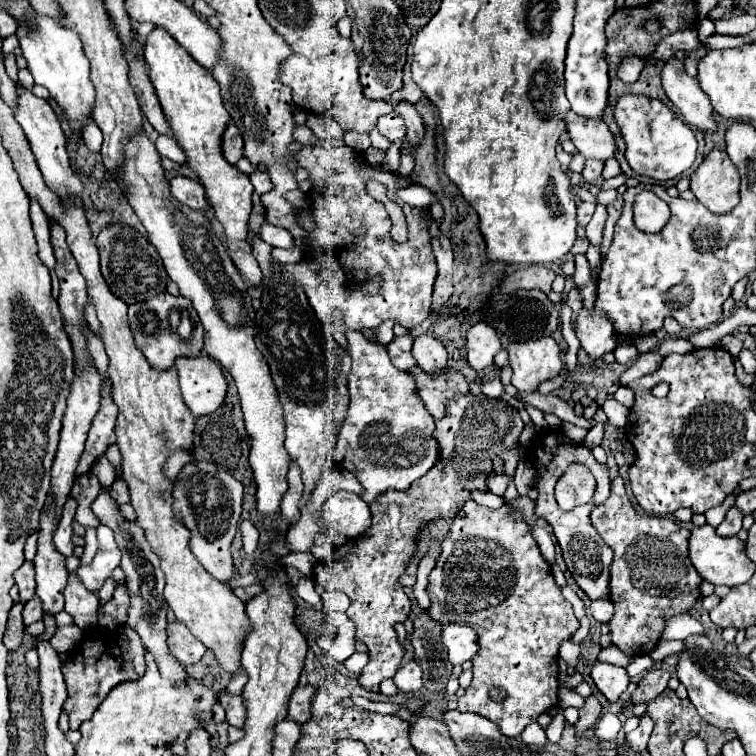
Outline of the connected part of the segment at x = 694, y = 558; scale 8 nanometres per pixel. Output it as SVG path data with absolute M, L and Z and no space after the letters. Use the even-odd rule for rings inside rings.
M709 524L693 526L689 538L689 560L695 566L695 570L701 574L701 578L715 586L745 584L753 576L753 564L745 556L745 542L741 542L737 536L735 538L717 536L715 528Z

